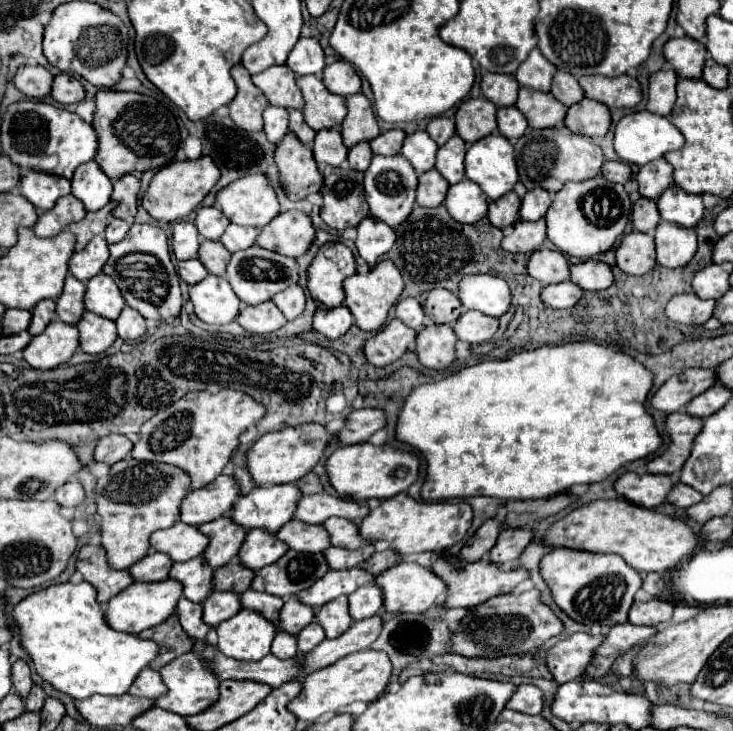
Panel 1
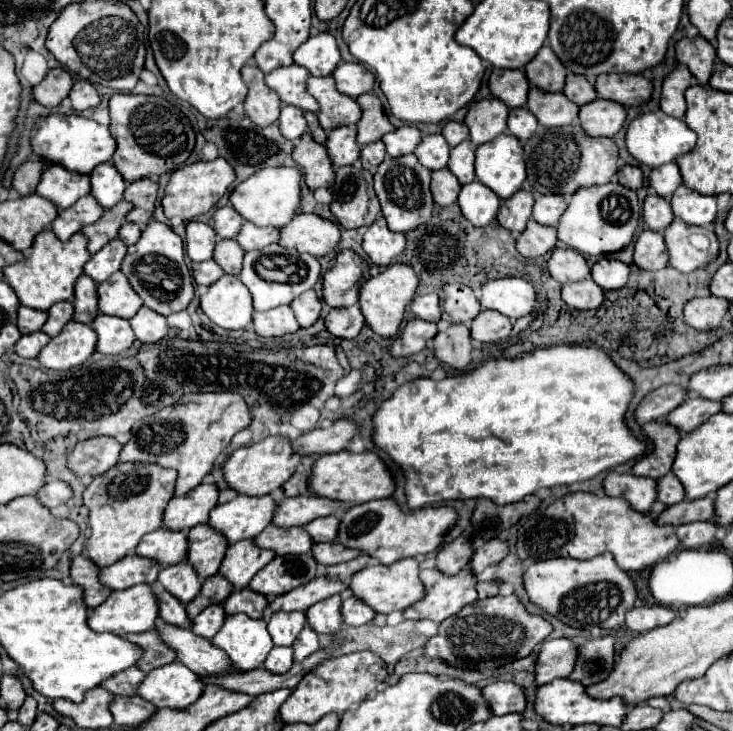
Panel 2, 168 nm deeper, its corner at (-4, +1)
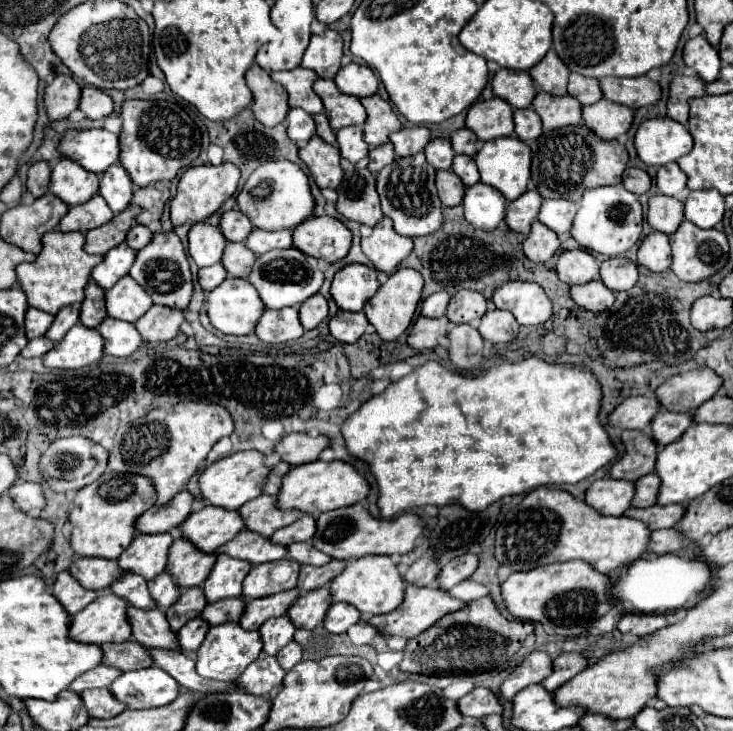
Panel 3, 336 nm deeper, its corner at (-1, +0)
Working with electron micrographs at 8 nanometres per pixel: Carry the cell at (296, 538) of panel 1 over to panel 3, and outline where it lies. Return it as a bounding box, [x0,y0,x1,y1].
[215,529,287,565]

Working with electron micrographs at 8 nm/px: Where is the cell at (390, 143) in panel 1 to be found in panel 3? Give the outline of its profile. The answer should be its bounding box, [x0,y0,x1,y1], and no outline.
[389,127,431,157]

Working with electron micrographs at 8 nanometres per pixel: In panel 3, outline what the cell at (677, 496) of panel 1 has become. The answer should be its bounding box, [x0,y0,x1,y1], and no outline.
[635,473,659,507]

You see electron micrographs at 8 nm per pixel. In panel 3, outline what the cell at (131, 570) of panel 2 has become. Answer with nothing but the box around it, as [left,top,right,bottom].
[69,557,123,591]

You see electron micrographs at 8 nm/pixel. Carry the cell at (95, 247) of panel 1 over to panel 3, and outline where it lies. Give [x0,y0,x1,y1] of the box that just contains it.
[91,243,137,289]

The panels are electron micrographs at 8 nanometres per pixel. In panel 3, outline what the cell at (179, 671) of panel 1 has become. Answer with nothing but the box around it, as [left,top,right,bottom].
[109,667,179,709]

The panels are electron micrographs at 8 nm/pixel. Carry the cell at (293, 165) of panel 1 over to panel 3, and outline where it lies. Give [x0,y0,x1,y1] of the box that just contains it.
[299,137,343,189]

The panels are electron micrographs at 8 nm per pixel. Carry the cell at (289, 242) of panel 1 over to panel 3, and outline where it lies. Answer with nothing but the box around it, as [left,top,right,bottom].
[293,217,351,263]

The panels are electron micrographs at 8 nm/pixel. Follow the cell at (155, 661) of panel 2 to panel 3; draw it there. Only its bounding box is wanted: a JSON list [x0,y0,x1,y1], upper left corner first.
[101,641,151,671]

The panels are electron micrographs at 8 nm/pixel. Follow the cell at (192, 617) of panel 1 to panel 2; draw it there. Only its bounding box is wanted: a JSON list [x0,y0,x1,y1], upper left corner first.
[158,588,192,628]

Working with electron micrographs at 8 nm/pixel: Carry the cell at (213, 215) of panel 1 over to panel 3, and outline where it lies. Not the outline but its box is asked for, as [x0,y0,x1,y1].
[221,211,253,241]

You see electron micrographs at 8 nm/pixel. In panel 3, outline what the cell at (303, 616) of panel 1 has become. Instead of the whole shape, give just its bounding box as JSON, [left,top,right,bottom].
[259,615,295,655]

